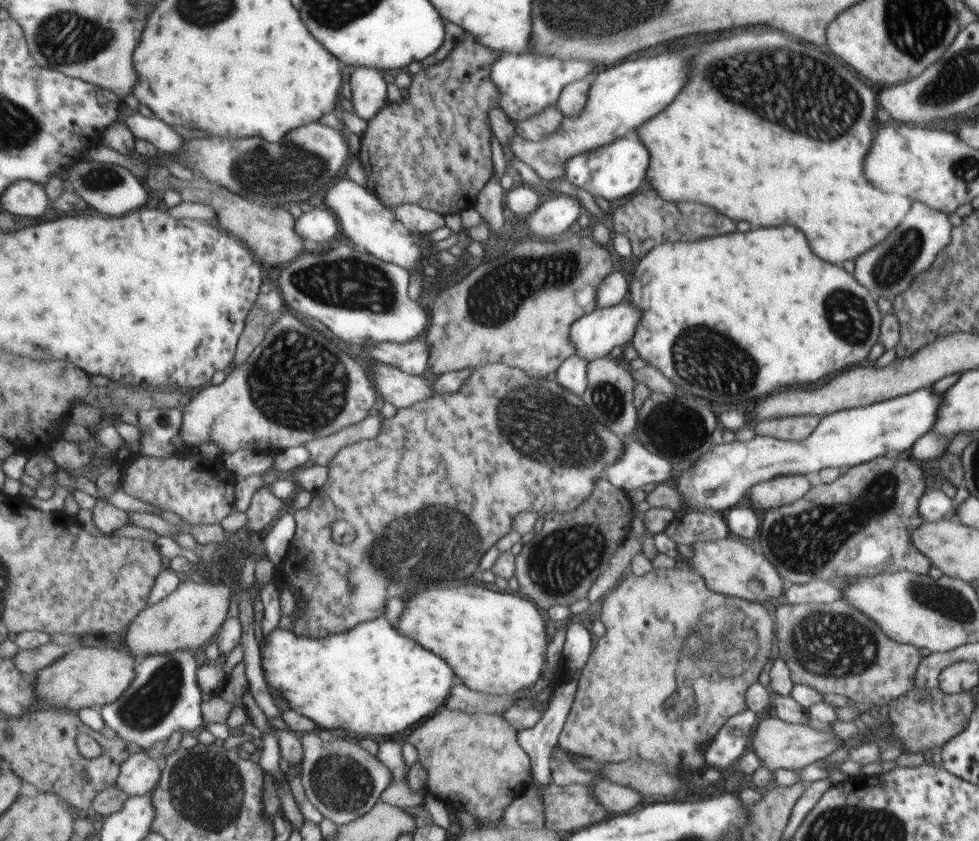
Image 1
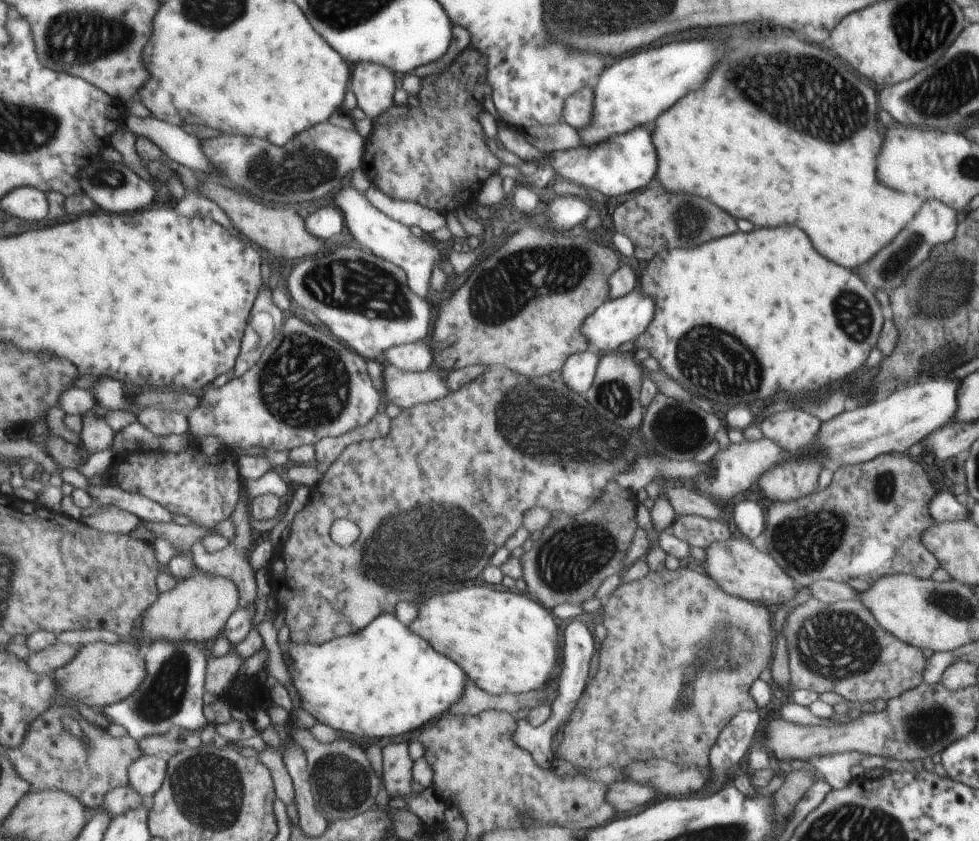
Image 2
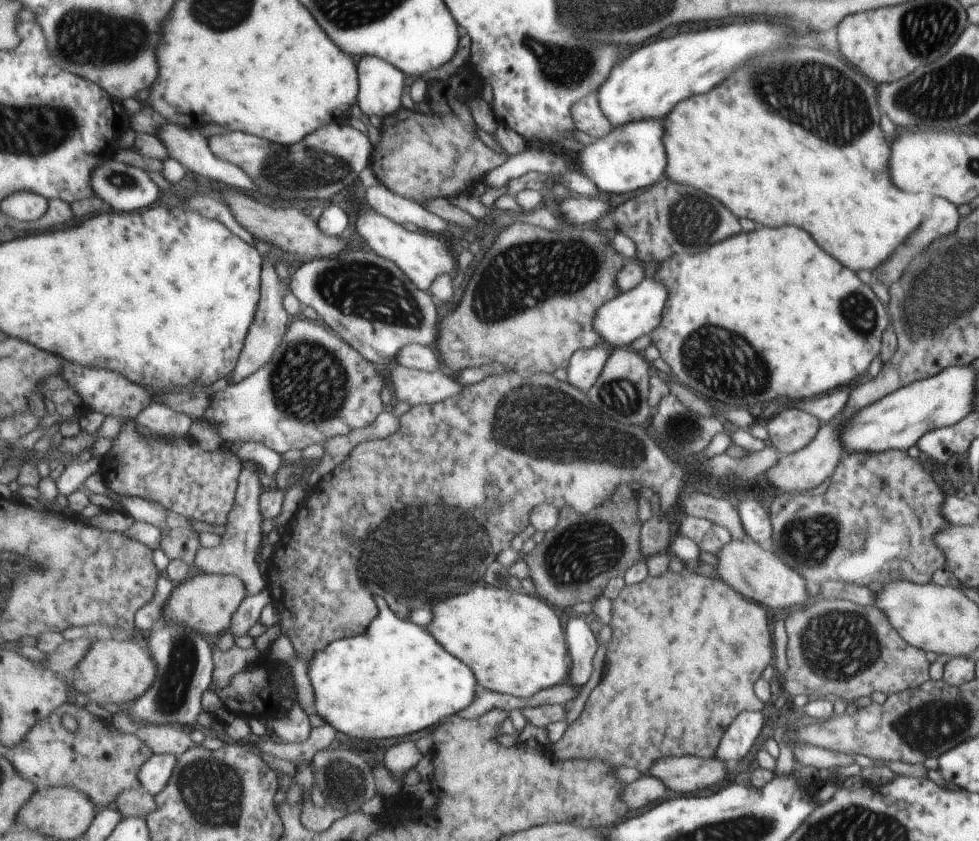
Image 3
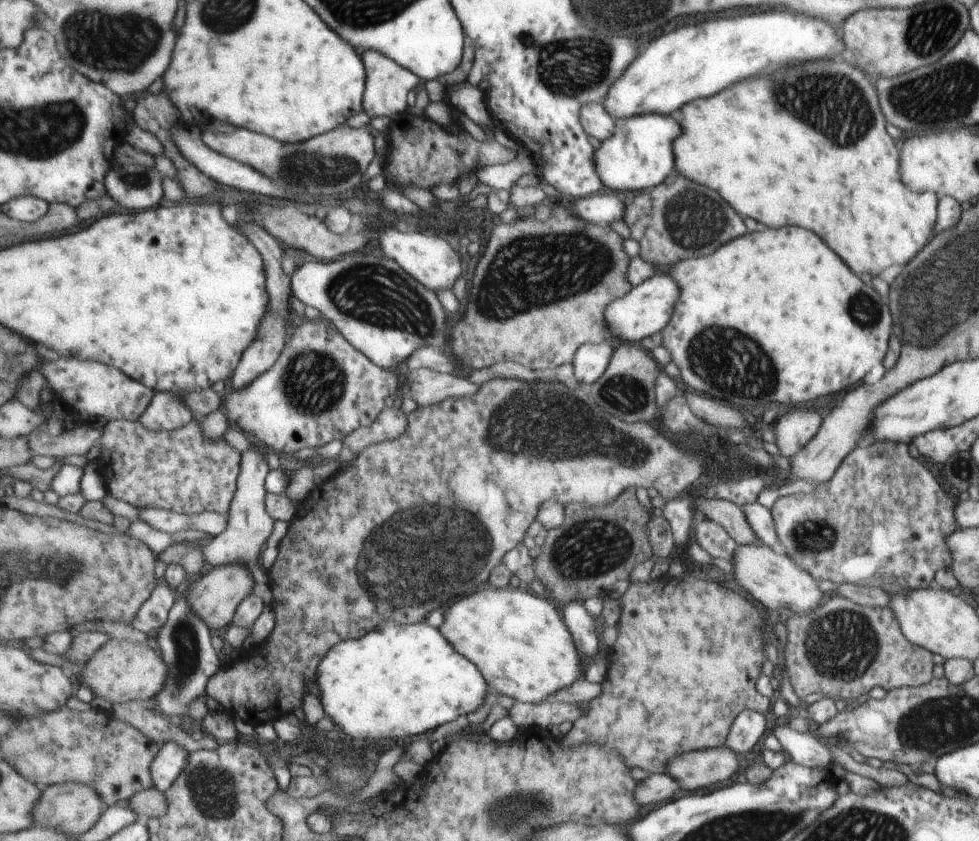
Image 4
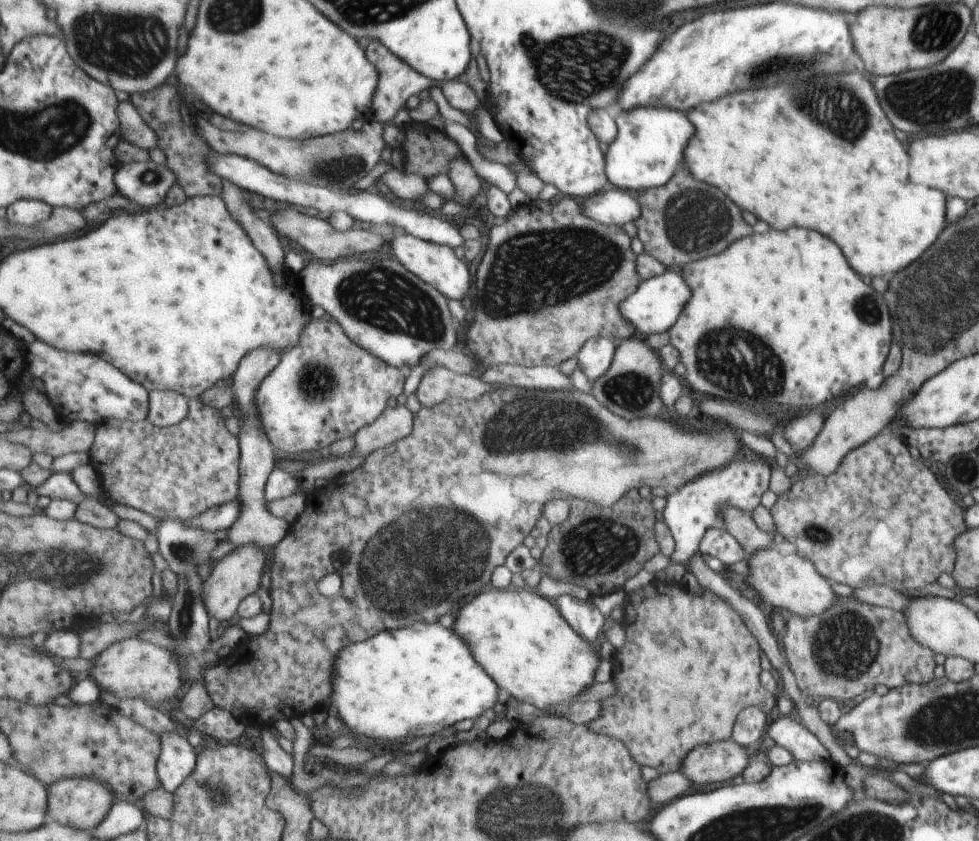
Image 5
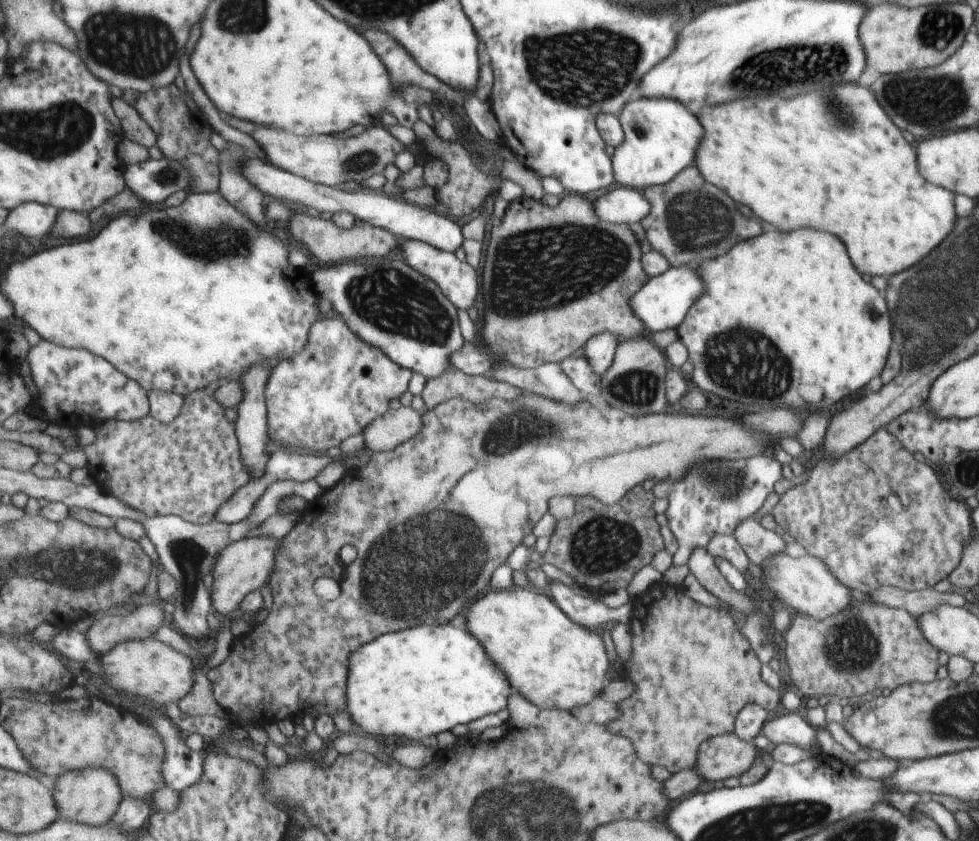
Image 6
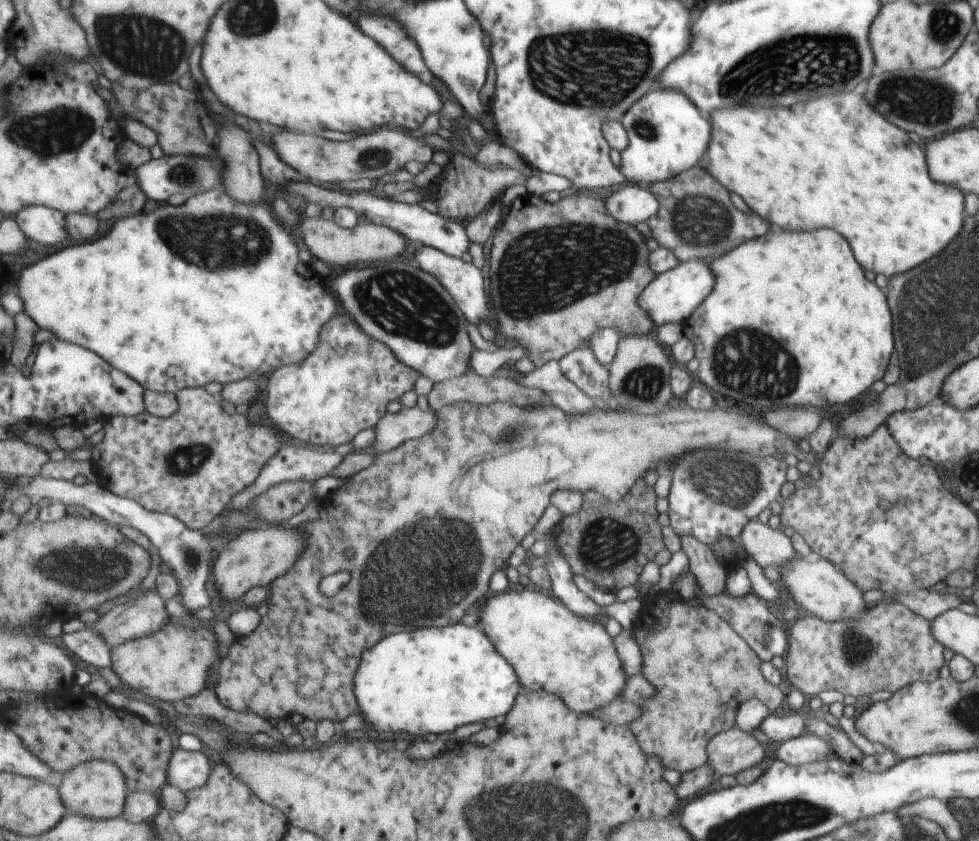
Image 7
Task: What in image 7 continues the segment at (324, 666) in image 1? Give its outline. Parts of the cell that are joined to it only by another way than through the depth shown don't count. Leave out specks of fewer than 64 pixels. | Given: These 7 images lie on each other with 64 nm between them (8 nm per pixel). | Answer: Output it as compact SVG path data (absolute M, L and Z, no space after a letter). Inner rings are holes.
M458 623L445 627L426 627L384 636L363 653L355 675L356 702L366 729L371 733L400 732L412 740L424 740L426 734L452 732L460 726L504 716L523 690L515 668L500 656L495 644L482 628Z

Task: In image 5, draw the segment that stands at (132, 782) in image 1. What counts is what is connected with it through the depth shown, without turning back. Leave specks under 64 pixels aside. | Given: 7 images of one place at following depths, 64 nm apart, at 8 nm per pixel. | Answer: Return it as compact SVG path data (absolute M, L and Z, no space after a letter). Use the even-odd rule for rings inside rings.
M164 734L158 772L161 786L166 790L176 792L196 772L199 754L194 748L186 734Z

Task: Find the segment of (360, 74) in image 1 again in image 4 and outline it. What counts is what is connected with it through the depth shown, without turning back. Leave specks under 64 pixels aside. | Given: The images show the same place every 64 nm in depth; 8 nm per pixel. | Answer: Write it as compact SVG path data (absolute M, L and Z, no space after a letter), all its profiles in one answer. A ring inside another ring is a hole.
M368 50L362 54L362 60L364 60L364 68L368 70L366 90L364 90L364 96L362 96L362 110L372 118L380 118L380 116L386 116L388 118L394 118L398 114L404 112L406 108L406 100L408 100L408 94L412 90L418 89L424 85L424 81L418 78L416 74L402 68L397 62L394 62L391 58L386 58L384 54L376 52L376 50Z

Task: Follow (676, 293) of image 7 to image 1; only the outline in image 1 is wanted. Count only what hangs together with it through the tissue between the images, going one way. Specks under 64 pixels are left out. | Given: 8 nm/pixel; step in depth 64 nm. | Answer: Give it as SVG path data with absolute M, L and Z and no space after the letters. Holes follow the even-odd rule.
M627 298L623 299L622 303L612 306L612 308L597 308L590 314L576 320L570 330L570 344L574 346L576 356L586 360L586 362L604 358L616 346L625 346L626 342L631 342L640 320L642 320L642 310L632 306Z

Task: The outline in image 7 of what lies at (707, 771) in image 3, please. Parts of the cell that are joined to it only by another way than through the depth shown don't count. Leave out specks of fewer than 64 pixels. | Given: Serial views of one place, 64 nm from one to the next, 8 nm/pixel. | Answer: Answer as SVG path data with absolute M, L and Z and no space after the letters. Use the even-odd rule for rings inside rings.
M740 727L730 732L722 732L711 739L707 745L708 761L716 779L724 774L738 774L747 768L758 765L766 756L766 747L752 734L742 732Z

